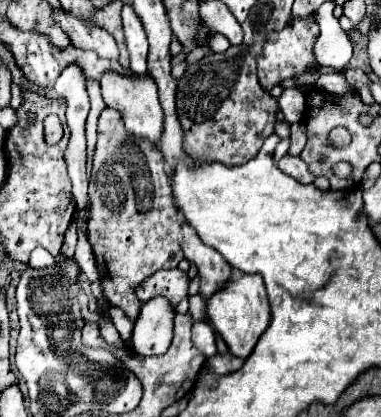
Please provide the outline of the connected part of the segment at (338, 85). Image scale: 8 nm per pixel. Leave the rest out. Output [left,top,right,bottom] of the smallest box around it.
[316,72,357,95]

